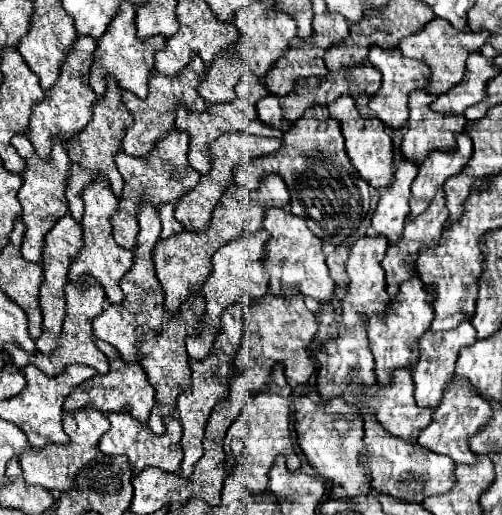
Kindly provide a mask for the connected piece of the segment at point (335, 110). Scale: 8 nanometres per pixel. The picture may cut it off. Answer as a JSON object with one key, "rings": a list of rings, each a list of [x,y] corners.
{"rings":[[[338,97],[336,101],[330,101],[328,111],[334,119],[342,123],[342,133],[346,139],[346,153],[352,159],[352,165],[358,169],[360,177],[366,179],[372,187],[382,189],[392,183],[394,179],[394,153],[392,153],[392,137],[386,125],[380,119],[364,119],[354,103],[354,97]]]}

